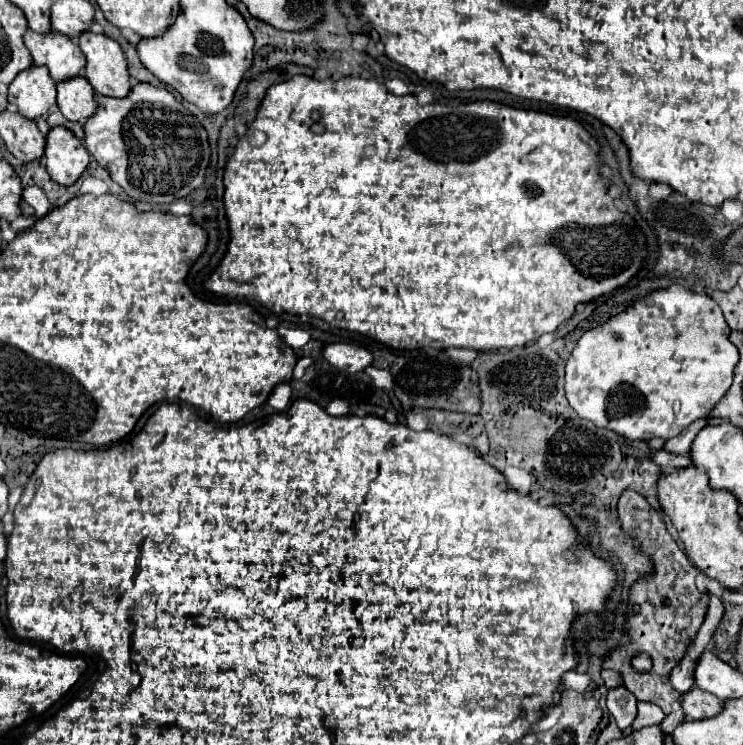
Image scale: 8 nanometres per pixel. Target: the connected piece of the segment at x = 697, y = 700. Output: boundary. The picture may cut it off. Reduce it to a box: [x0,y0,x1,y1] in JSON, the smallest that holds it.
[681,686,723,720]

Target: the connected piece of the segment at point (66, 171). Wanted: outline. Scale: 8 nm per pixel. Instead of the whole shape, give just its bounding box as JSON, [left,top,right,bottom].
[45,126,89,184]

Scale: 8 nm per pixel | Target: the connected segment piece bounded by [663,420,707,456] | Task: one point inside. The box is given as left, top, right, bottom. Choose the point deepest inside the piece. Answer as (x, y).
(680, 444)

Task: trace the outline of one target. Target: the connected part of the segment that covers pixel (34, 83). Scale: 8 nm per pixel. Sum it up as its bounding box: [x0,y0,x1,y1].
[9,66,55,120]

